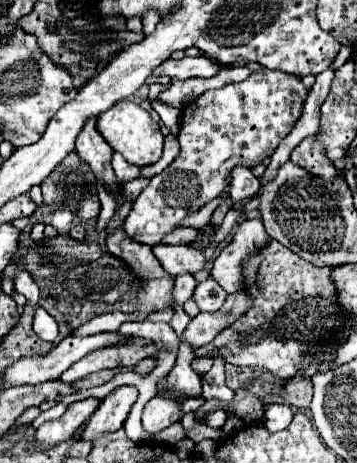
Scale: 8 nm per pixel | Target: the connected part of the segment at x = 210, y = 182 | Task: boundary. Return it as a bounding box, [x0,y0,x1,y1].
[124,67,308,245]

